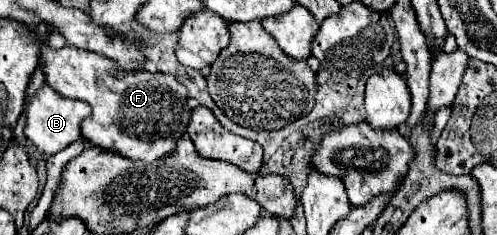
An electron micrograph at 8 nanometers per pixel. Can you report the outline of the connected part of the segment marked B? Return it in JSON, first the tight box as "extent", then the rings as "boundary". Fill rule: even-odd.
{"extent":[24,85,90,155],"boundary":[[[42,85],[28,101],[26,105],[26,127],[24,135],[28,141],[46,155],[54,155],[62,149],[66,149],[70,143],[80,139],[80,123],[90,115],[90,107],[84,101],[62,97],[60,93],[52,91],[48,85]]]}

